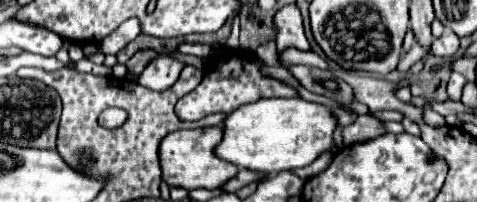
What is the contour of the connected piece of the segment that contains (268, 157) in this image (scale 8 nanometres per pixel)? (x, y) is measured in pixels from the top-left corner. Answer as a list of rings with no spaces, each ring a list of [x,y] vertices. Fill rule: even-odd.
[[[259,99],[245,103],[223,121],[223,139],[215,147],[215,155],[237,167],[257,173],[275,175],[285,169],[299,169],[313,163],[319,153],[333,149],[335,117],[319,103],[293,99]]]

